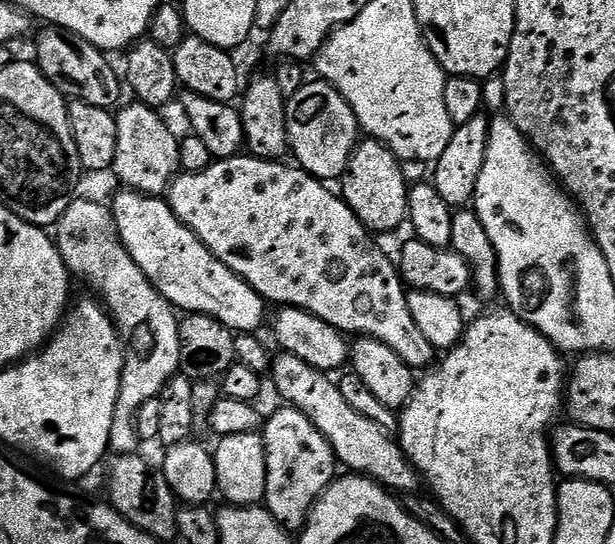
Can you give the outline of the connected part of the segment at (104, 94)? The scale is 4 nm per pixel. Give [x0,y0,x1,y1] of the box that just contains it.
[34,26,122,109]

